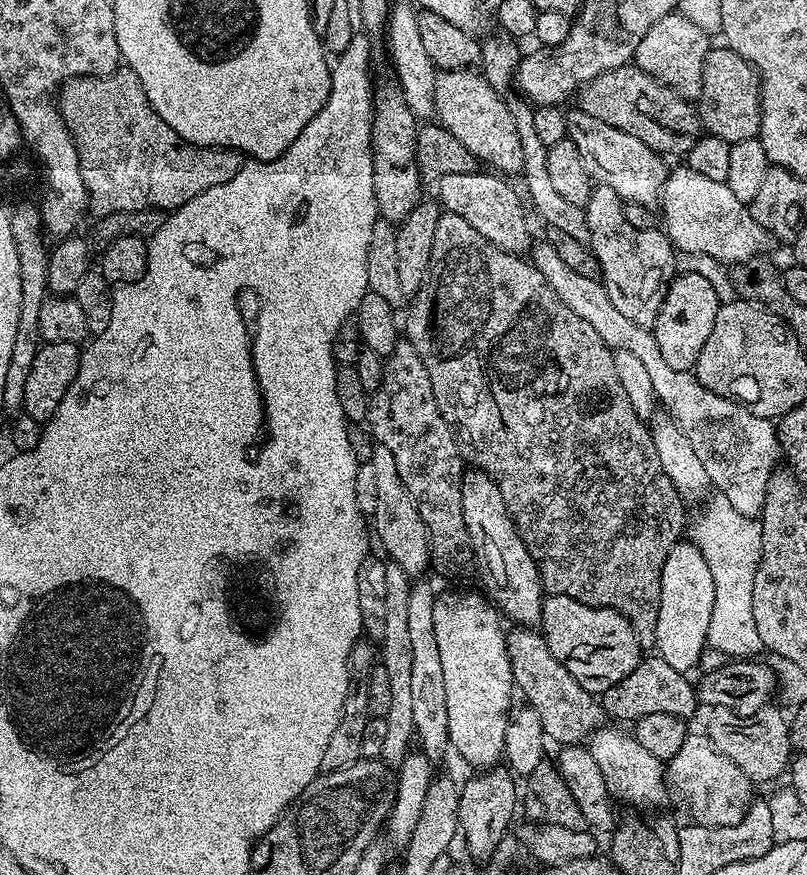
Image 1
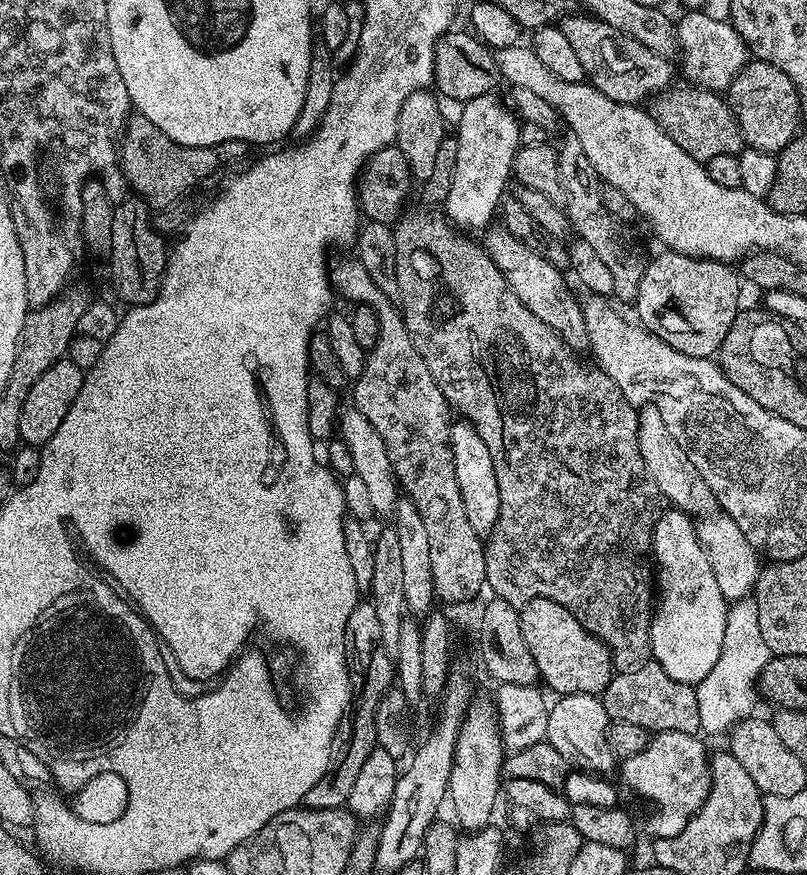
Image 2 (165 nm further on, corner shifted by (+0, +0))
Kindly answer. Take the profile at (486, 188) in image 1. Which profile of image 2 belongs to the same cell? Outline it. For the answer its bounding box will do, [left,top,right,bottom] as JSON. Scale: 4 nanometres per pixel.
[482,226,589,354]

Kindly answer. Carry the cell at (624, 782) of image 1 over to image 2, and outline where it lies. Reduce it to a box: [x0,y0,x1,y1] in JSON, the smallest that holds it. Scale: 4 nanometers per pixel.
[545,694,618,774]

